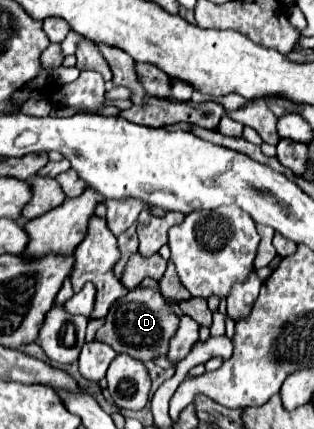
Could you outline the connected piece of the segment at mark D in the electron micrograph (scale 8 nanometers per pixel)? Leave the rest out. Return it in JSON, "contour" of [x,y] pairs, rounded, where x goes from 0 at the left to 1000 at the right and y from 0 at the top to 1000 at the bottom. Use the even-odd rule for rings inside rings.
{"contour":[[[430,671],[354,713],[334,737],[334,755],[309,769],[303,793],[347,802],[373,825],[411,825],[417,834],[475,844],[506,830],[532,830],[538,793],[564,769],[564,751],[570,737],[532,713],[500,671]]]}

